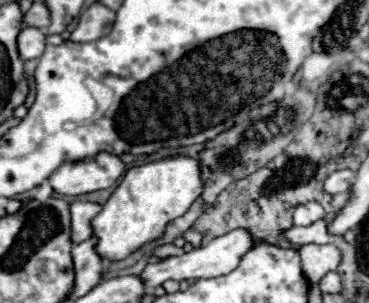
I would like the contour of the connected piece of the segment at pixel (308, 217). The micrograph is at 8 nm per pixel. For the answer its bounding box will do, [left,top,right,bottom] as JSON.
[294,202,324,226]

